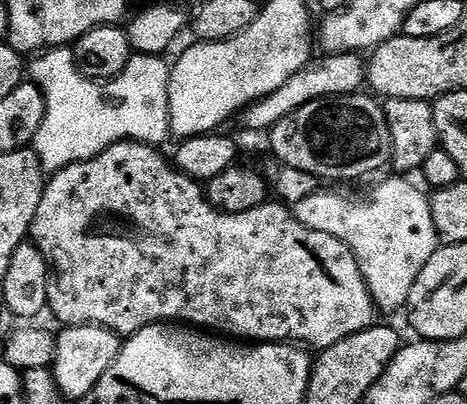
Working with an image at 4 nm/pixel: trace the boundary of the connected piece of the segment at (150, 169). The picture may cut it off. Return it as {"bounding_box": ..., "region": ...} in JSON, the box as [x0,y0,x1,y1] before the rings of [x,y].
{"bounding_box":[30,142,378,352],"region":[[[119,142],[90,160],[75,162],[55,171],[47,179],[42,192],[42,204],[38,204],[38,212],[34,216],[30,238],[48,258],[52,275],[48,293],[48,310],[56,313],[60,324],[109,326],[115,334],[131,336],[147,326],[172,324],[179,320],[181,323],[191,324],[208,332],[219,332],[236,340],[251,340],[256,344],[261,342],[303,344],[316,352],[330,348],[338,344],[338,340],[346,340],[346,336],[354,336],[374,325],[377,321],[378,307],[372,301],[372,293],[368,291],[366,280],[358,268],[358,260],[345,242],[326,232],[306,228],[296,219],[295,213],[287,205],[276,200],[269,200],[250,212],[227,214],[215,210],[208,203],[205,187],[194,179],[187,178],[160,153],[157,147],[148,146],[144,142]]]}

